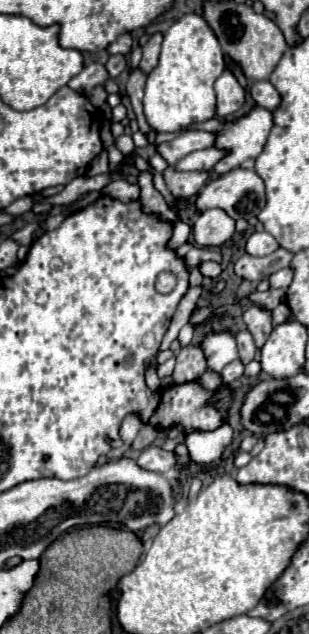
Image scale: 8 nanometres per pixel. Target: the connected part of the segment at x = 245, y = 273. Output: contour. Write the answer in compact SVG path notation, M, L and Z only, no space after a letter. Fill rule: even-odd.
M284 248L268 254L268 256L250 256L250 254L244 254L238 258L236 262L236 274L244 280L256 280L260 282L262 278L268 278L270 274L290 266L292 262L292 254Z

